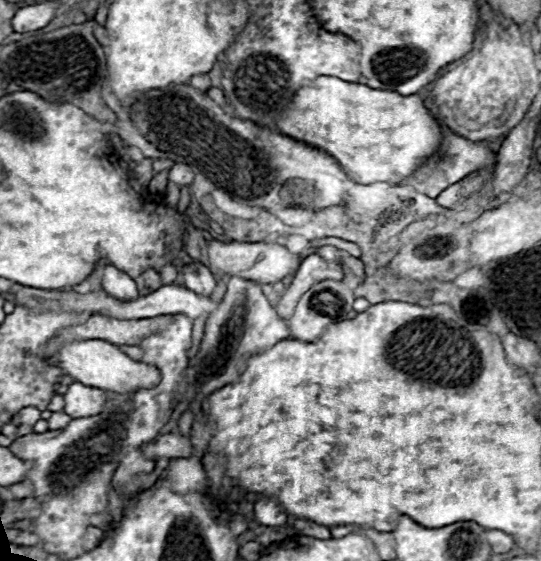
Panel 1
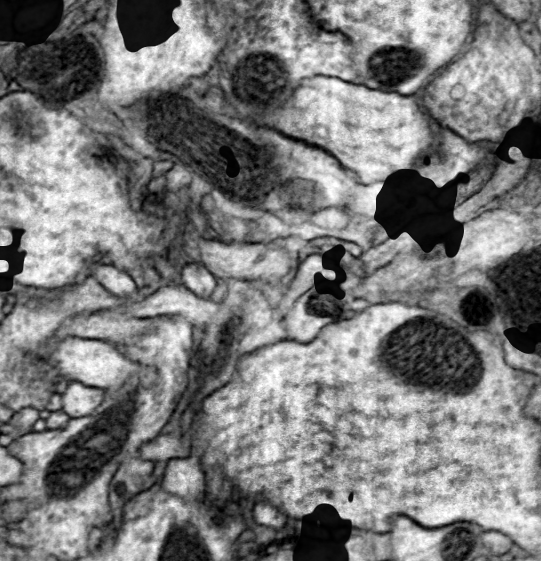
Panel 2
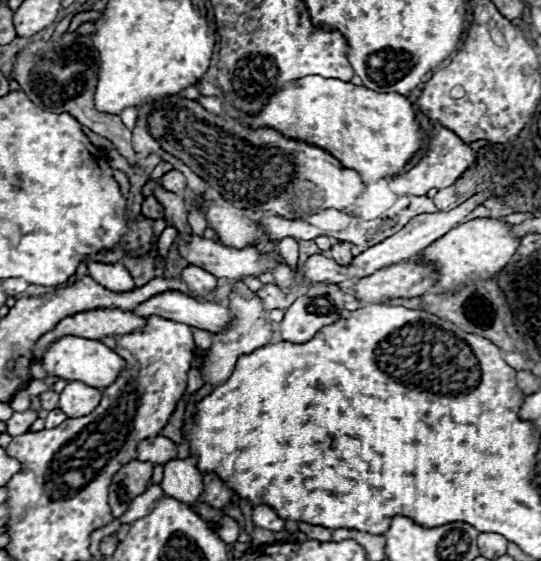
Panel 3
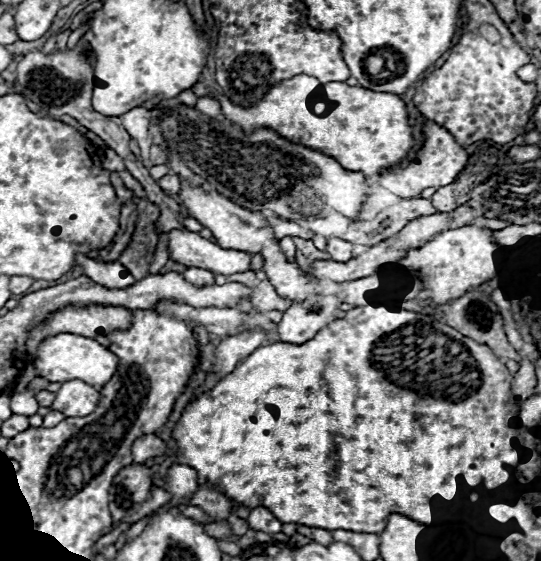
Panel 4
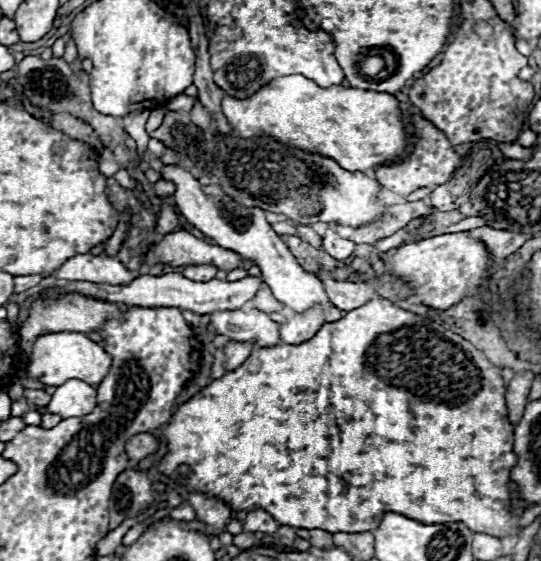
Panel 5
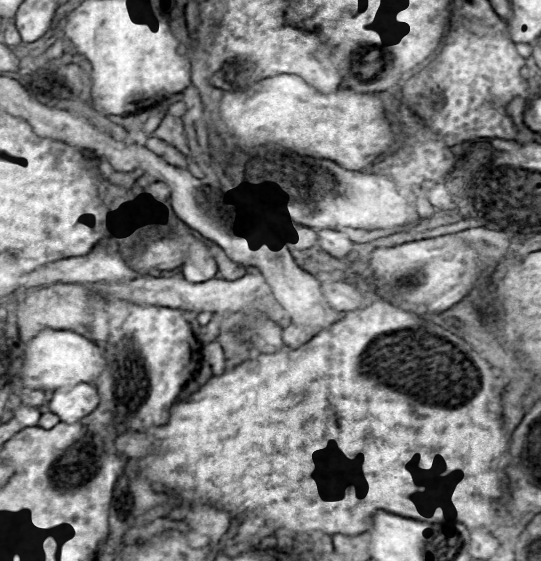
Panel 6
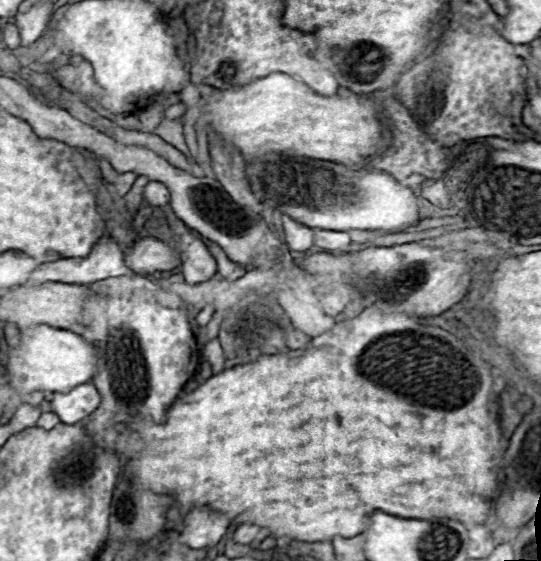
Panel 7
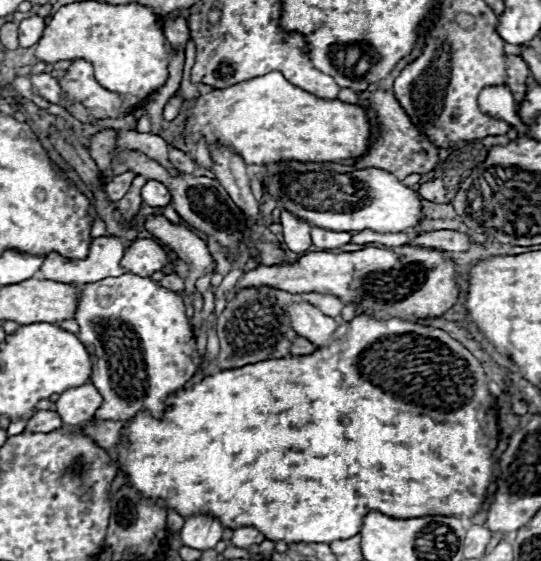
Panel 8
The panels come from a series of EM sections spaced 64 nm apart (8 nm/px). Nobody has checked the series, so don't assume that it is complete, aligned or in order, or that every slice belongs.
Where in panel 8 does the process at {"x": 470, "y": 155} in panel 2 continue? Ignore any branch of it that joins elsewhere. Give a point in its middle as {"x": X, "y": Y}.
{"x": 399, "y": 149}

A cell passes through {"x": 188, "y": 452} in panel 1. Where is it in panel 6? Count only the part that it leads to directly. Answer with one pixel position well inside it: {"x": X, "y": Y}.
{"x": 133, "y": 445}

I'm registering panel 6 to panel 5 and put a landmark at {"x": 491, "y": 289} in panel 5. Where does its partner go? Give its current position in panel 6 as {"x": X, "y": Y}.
{"x": 491, "y": 289}

